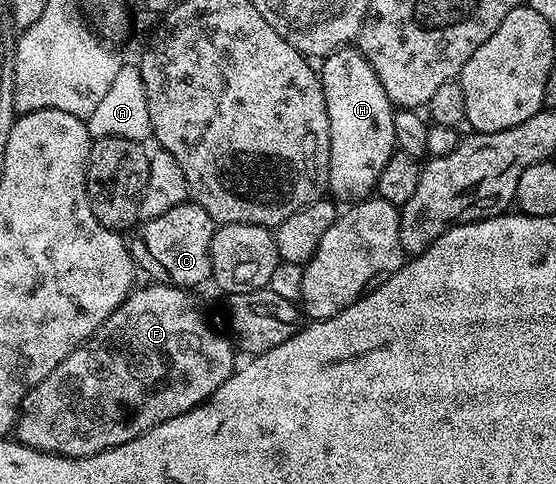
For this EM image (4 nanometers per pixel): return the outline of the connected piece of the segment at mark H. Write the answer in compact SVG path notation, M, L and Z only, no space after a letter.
M345 48L329 54L319 63L318 73L330 124L328 190L336 193L337 199L363 200L375 191L386 160L397 149L398 118L392 115L393 104L359 49Z

